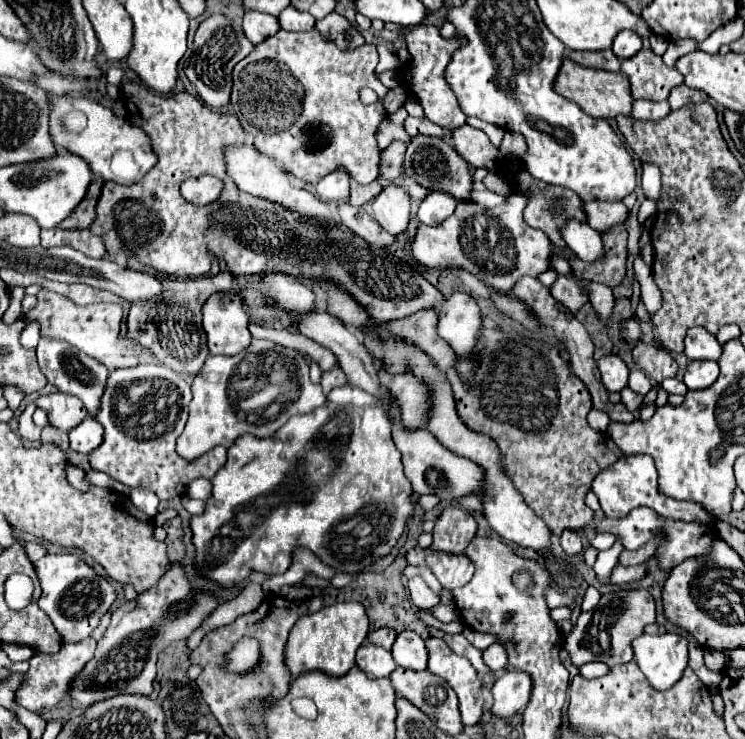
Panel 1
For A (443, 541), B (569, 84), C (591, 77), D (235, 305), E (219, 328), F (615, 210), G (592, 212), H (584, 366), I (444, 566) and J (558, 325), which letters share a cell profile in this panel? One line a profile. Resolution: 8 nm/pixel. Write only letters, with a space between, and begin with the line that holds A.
A
B C
D E
F G
H J
I

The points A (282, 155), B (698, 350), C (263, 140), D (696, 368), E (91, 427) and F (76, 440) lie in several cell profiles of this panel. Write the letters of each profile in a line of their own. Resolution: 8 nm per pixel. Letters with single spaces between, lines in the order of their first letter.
A C
B
D
E F

